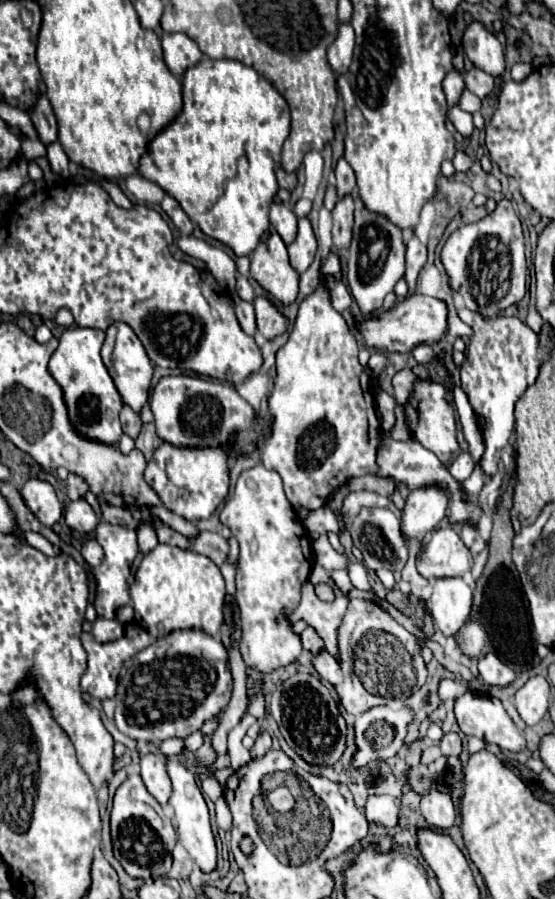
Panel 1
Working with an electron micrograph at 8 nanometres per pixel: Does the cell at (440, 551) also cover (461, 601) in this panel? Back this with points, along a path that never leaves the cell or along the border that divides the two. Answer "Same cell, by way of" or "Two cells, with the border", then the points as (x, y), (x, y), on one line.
Two cells, with the border (431, 584), (435, 582), (435, 580), (445, 579), (448, 577), (465, 578)

